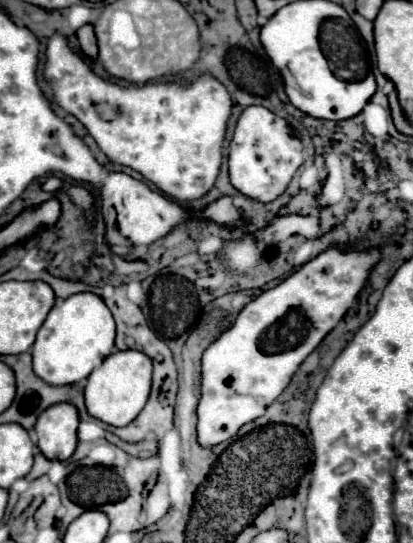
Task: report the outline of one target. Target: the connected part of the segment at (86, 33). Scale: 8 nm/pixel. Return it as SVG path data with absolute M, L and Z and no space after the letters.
M84 24L82 28L78 28L76 32L78 40L80 40L80 48L86 56L90 58L96 58L98 54L98 44L96 44L96 34L94 34L94 28L90 24Z

